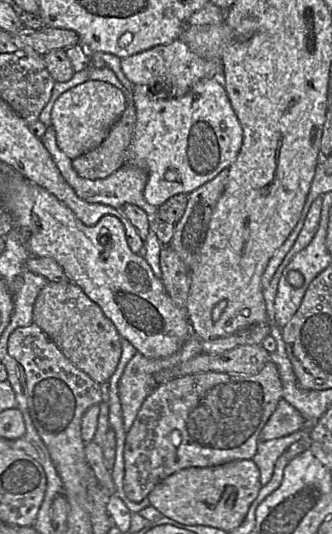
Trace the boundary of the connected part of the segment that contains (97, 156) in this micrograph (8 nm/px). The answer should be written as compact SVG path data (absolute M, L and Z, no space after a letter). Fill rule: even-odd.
M126 89L121 91L126 99L126 108L108 136L99 146L72 160L72 167L83 178L105 178L129 161L136 112Z

